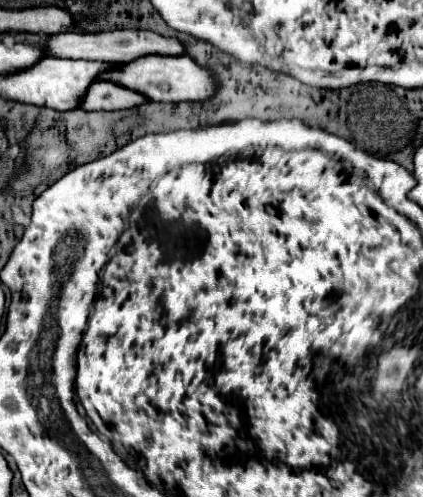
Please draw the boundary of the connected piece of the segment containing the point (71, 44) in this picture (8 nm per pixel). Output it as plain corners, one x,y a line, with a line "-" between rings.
117,29
117,31
105,31
105,33
93,33
93,35
81,35
73,31
61,31
53,33
45,41
43,53
47,57
59,57
59,59
89,59
89,61
107,61
107,63
127,63
135,57
143,57
149,53
159,55
183,55
183,45
177,39
165,39
151,31
133,31
133,29

